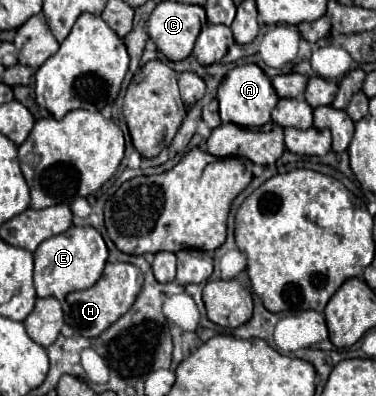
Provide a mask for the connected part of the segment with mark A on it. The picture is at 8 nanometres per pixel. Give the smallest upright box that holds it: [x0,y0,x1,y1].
[217,64,279,128]

